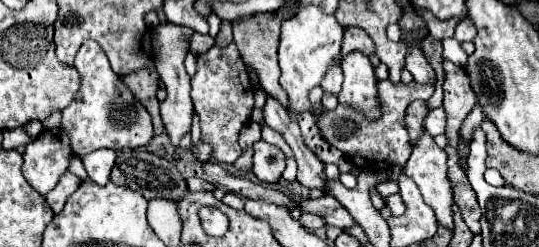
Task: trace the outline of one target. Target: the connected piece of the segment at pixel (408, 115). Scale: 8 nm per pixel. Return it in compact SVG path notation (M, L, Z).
M415 100L407 106L405 110L405 126L407 126L407 132L409 132L409 138L411 138L411 146L415 146L415 142L419 140L419 136L423 134L423 128L421 128L421 122L427 114L427 104L423 100Z

